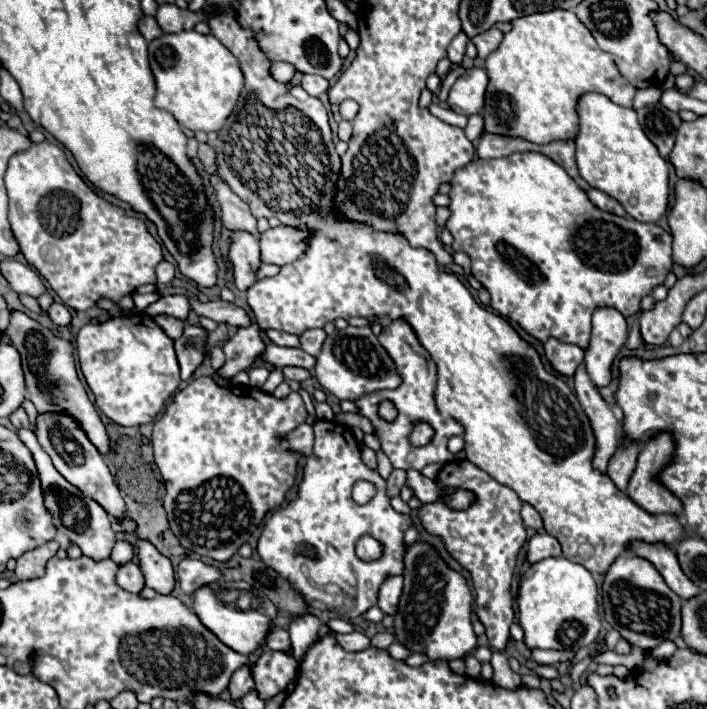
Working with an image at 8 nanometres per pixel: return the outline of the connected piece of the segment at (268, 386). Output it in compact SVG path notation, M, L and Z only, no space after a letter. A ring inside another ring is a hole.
M273 368L273 372L269 374L269 378L267 378L267 382L263 384L263 392L267 392L267 394L271 394L281 382L285 380L285 376L283 376L283 370L281 368Z

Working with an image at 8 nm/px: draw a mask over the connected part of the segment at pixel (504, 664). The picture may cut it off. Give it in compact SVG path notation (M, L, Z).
M493 654L491 658L491 666L493 668L492 682L502 688L515 688L519 686L519 676L512 671L508 658L505 658L505 654Z

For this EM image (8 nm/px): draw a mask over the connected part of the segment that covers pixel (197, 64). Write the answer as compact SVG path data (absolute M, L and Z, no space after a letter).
M195 30L179 34L163 34L149 42L149 62L157 82L155 106L173 114L175 120L197 132L217 132L235 110L245 78L239 60L215 38Z

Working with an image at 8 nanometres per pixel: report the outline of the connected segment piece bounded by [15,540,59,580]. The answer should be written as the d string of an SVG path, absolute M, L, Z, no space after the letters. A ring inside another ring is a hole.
M51 540L49 544L43 544L35 550L25 552L23 556L19 556L17 558L17 568L15 568L17 580L33 580L33 578L43 576L49 556L55 556L57 550L59 550L59 544L55 540Z

